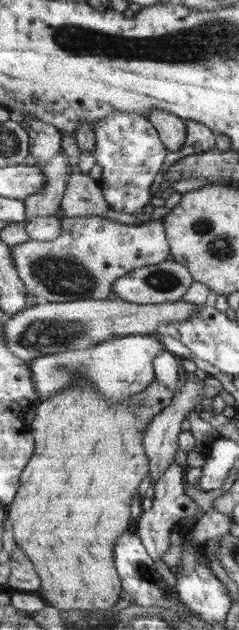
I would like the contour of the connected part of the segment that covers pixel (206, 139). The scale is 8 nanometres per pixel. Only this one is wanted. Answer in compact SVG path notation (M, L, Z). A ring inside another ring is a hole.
M188 120L186 125L186 144L176 156L168 155L165 161L167 167L172 167L172 165L174 165L178 159L182 159L182 157L205 153L216 147L216 134L214 134L210 128L204 126L202 123L192 122L192 120Z

